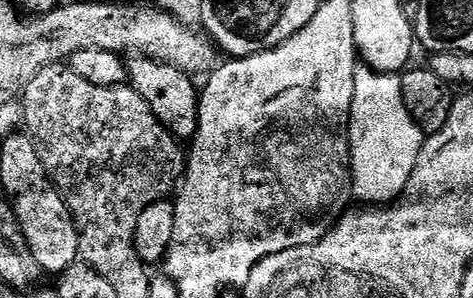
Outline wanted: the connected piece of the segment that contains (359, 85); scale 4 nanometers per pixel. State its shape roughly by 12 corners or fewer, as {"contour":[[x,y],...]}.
{"contour":[[354,74],[352,194],[399,201],[426,137],[400,76]]}

